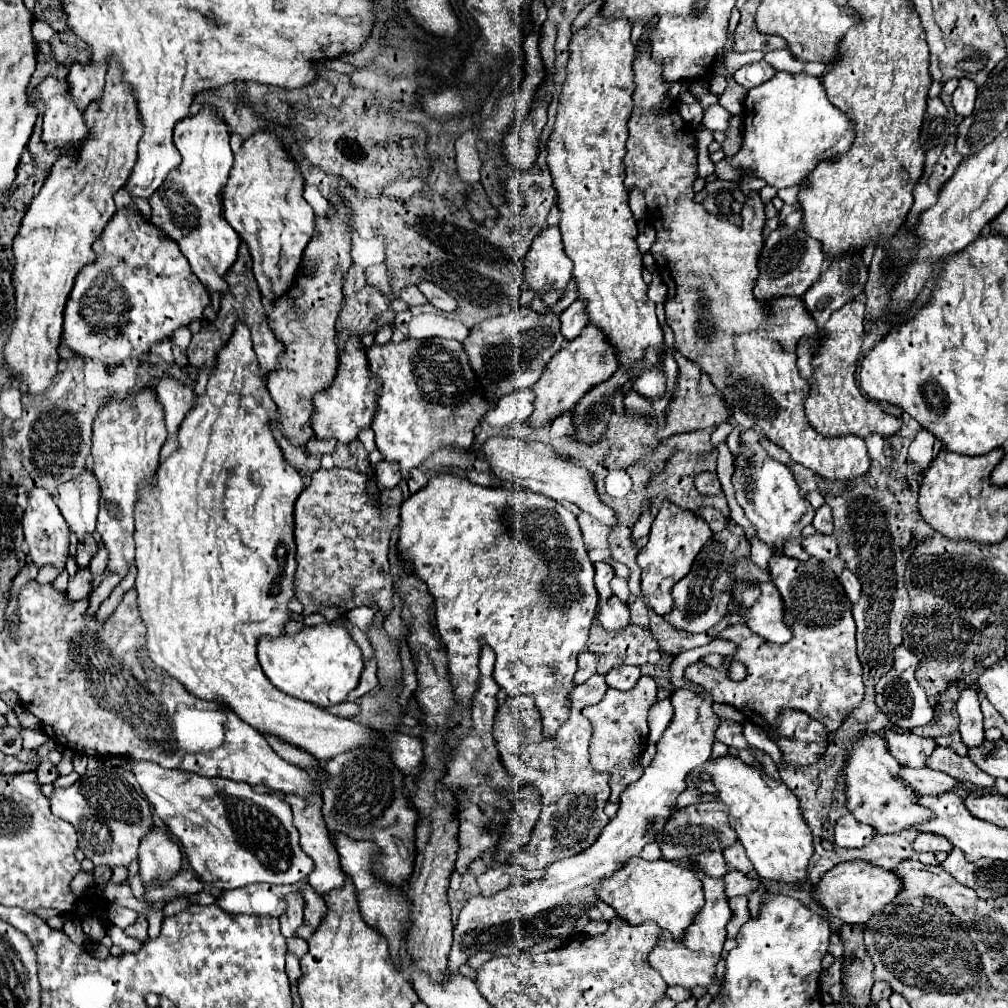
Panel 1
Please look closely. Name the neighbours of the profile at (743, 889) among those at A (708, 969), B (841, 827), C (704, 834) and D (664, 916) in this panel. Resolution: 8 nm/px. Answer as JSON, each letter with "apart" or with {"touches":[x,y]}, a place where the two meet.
{"A":{"touches":[724,888]},"B":"apart","C":"apart","D":"apart"}

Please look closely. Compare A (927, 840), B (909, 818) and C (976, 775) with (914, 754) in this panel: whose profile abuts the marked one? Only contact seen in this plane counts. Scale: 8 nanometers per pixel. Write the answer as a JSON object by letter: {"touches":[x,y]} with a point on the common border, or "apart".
{"A":"apart","B":{"touches":[889,751]},"C":{"touches":[929,755]}}

